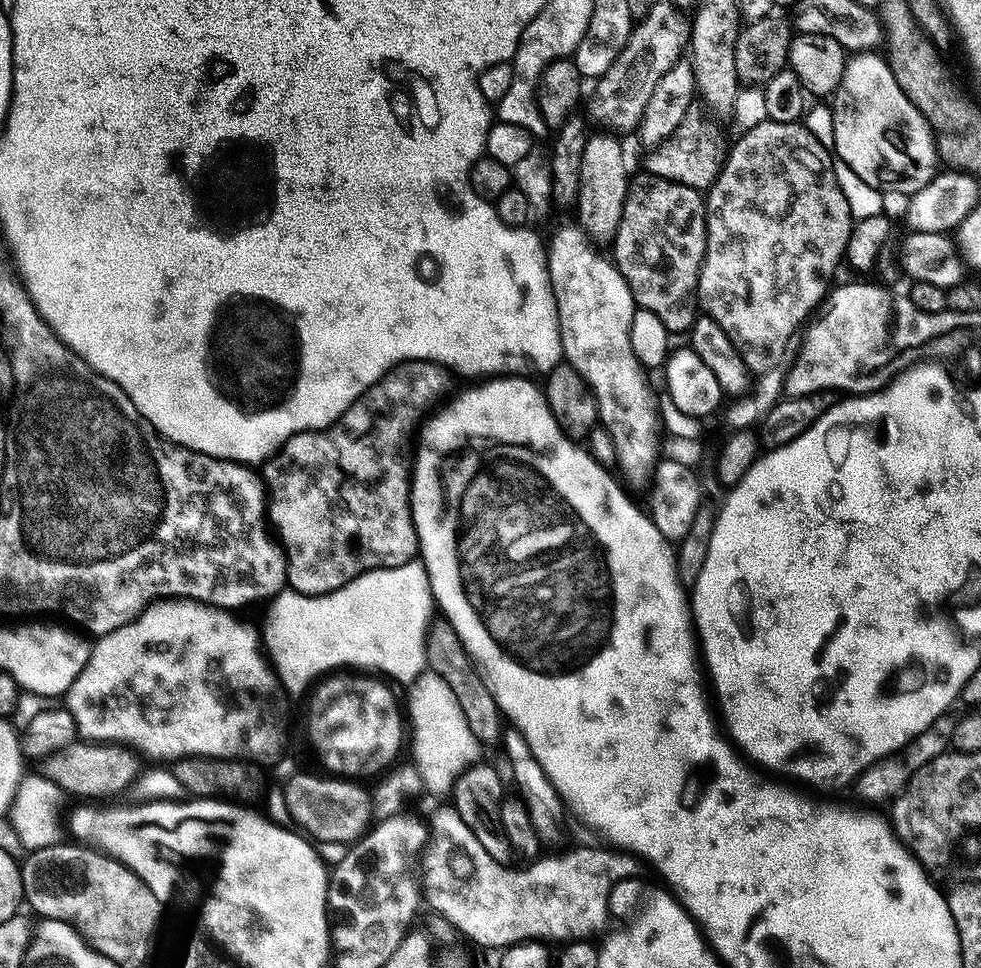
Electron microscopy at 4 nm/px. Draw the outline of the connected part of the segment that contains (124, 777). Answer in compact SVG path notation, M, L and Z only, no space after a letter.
M73 742L54 750L54 754L39 761L40 772L53 789L61 788L78 796L106 796L124 788L137 779L136 760L129 749L107 742Z

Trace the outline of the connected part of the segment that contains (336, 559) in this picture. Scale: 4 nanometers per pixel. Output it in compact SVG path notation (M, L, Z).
M405 360L404 363L400 364L393 371L389 372L387 376L384 377L380 383L375 384L369 392L364 393L363 396L357 398L353 404L344 411L343 416L340 419L333 422L333 424L328 425L327 428L318 428L315 432L299 432L298 435L292 436L288 441L278 449L275 456L271 457L263 465L264 472L262 471L263 479L266 481L267 491L270 493L270 522L272 516L272 522L276 526L277 530L280 531L280 536L278 535L279 543L282 545L288 562L288 578L287 583L290 585L291 591L300 592L303 596L325 596L328 592L333 592L342 587L343 584L348 584L352 580L356 580L363 572L372 572L376 568L393 568L394 566L402 566L406 562L417 559L418 549L420 546L420 539L416 536L416 527L412 521L412 502L410 499L410 493L412 490L412 482L410 479L410 448L408 452L408 443L413 443L414 433L421 427L422 421L433 411L432 408L444 395L448 392L448 387L452 384L452 379L454 379L453 373L449 369L445 368L442 364L435 364L432 360Z

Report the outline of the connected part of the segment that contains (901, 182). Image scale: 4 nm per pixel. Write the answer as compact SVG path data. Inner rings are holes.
M858 52L844 61L840 87L830 100L834 156L870 186L919 194L938 174L936 136L902 86L898 86L887 59L876 55L880 54Z

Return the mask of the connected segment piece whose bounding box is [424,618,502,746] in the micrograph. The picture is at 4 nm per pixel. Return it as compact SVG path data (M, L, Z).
M447 618L439 619L433 619L427 625L424 637L424 659L427 667L434 674L438 674L438 678L442 678L442 682L446 682L446 686L450 686L450 690L454 690L454 694L458 698L458 706L462 706L462 714L466 714L466 722L474 730L476 737L480 739L481 745L488 746L495 740L497 743L502 736L500 707L496 705L496 699L490 694L486 682L481 678L476 665L469 658L468 651L462 646L454 626Z

